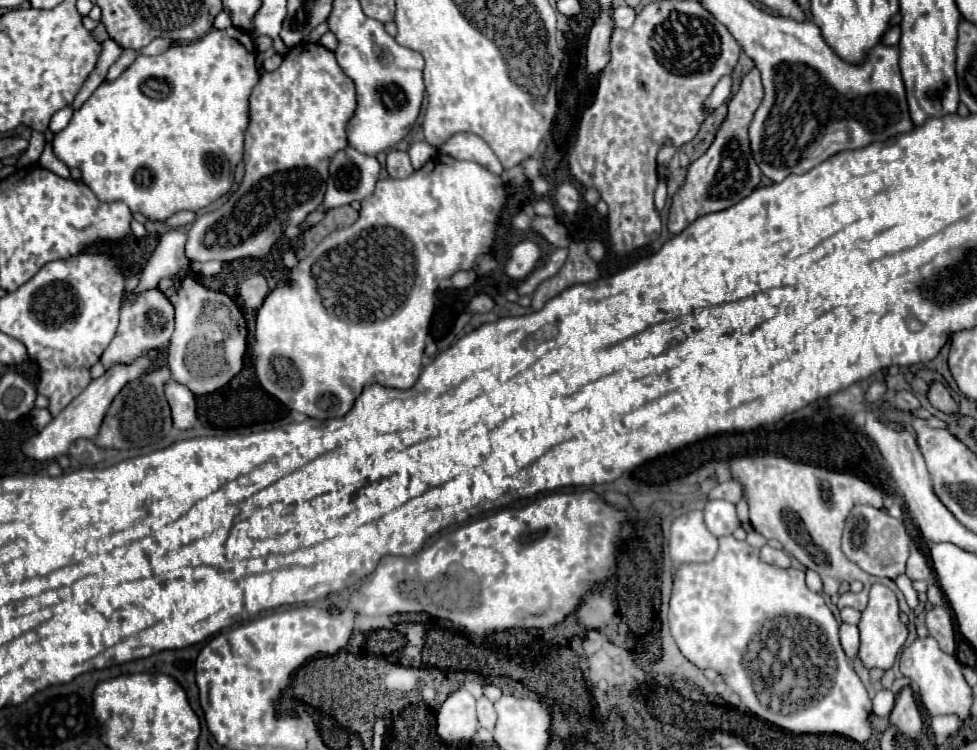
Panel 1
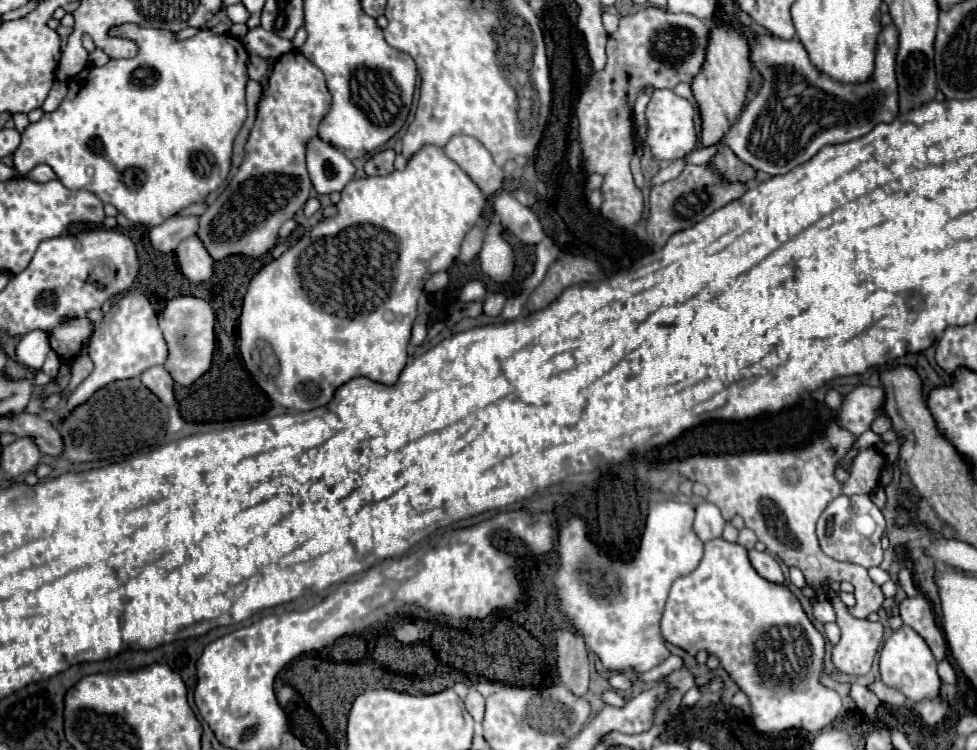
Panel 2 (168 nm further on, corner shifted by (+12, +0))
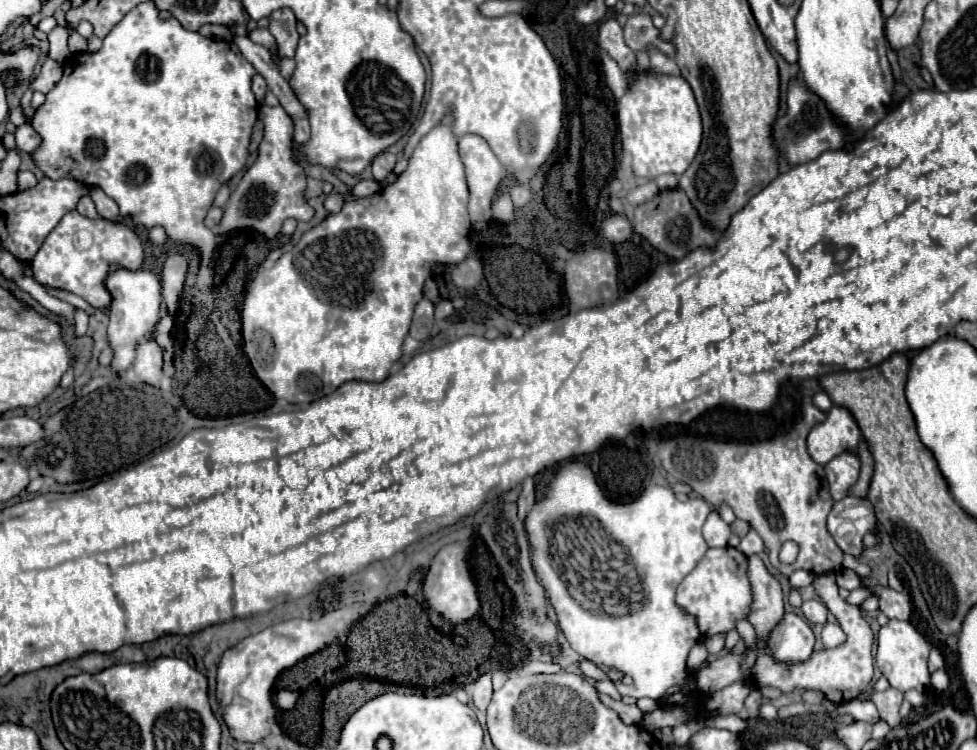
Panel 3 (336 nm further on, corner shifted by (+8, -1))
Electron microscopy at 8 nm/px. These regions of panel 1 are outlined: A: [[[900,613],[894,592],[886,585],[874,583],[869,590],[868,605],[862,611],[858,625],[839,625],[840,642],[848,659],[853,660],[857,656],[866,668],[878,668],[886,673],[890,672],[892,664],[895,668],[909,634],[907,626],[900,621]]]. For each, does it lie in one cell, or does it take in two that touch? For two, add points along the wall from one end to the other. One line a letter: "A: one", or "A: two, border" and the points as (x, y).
A: two, border (857, 625), (859, 638), (857, 655)

